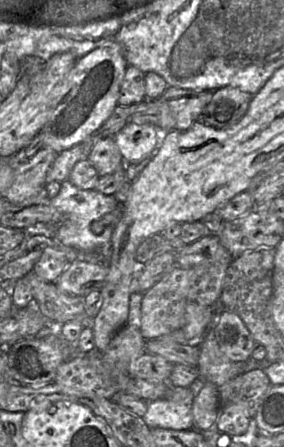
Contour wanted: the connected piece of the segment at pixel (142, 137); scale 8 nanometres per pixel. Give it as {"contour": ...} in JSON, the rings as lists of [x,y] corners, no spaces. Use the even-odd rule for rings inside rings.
{"contour":[[[127,123],[113,138],[125,164],[138,163],[161,146],[162,132],[152,124]]]}

